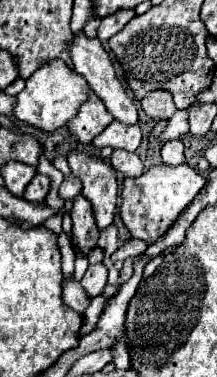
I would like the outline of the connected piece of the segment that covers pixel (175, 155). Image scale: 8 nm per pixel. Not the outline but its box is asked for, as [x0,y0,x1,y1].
[161,140,185,166]

